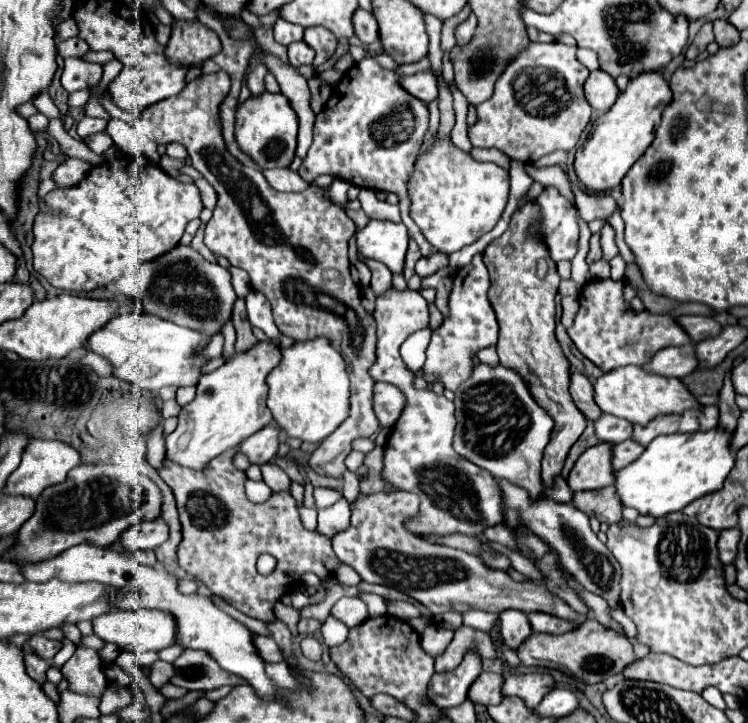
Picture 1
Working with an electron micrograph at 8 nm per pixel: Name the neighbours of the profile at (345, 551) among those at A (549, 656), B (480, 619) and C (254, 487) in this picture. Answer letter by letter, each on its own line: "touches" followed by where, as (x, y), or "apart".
A: touches (582, 623)
B: touches (481, 609)
C: apart

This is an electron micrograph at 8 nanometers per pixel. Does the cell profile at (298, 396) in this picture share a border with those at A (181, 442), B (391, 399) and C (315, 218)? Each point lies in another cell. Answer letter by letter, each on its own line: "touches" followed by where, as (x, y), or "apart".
A: touches (268, 386)
B: apart
C: touches (348, 380)

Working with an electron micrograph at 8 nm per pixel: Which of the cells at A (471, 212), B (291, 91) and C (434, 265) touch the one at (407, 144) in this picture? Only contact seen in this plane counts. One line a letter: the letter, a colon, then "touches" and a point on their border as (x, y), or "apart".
A: touches (409, 209)
B: touches (312, 137)
C: touches (430, 255)

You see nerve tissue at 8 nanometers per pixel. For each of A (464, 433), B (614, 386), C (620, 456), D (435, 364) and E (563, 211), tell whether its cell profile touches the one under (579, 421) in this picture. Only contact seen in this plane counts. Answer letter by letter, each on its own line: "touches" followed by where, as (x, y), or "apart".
A: touches (540, 408)
B: apart
C: apart
D: touches (488, 298)
E: touches (546, 248)

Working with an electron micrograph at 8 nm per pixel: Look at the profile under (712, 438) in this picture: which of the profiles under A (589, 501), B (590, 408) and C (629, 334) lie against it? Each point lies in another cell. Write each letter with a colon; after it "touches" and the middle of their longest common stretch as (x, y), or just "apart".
A: touches (618, 495)
B: apart
C: apart

